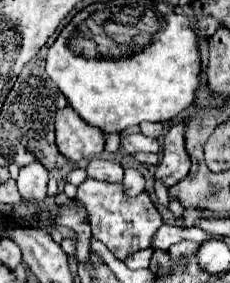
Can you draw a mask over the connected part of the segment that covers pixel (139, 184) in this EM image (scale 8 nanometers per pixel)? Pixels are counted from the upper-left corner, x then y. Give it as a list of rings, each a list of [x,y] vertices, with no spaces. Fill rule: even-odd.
[[[126,168],[122,186],[128,192],[128,196],[136,196],[136,194],[140,194],[144,190],[144,176],[134,168]]]

